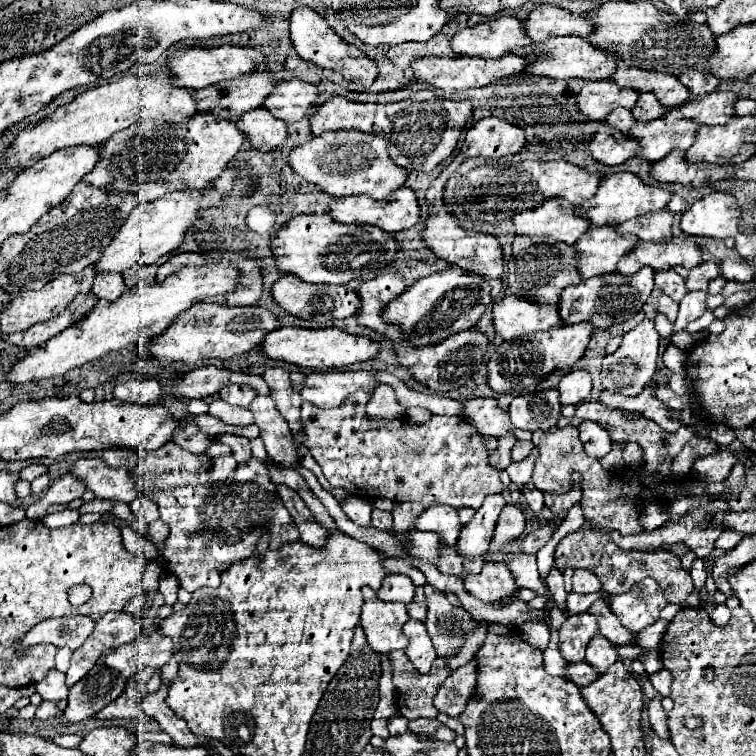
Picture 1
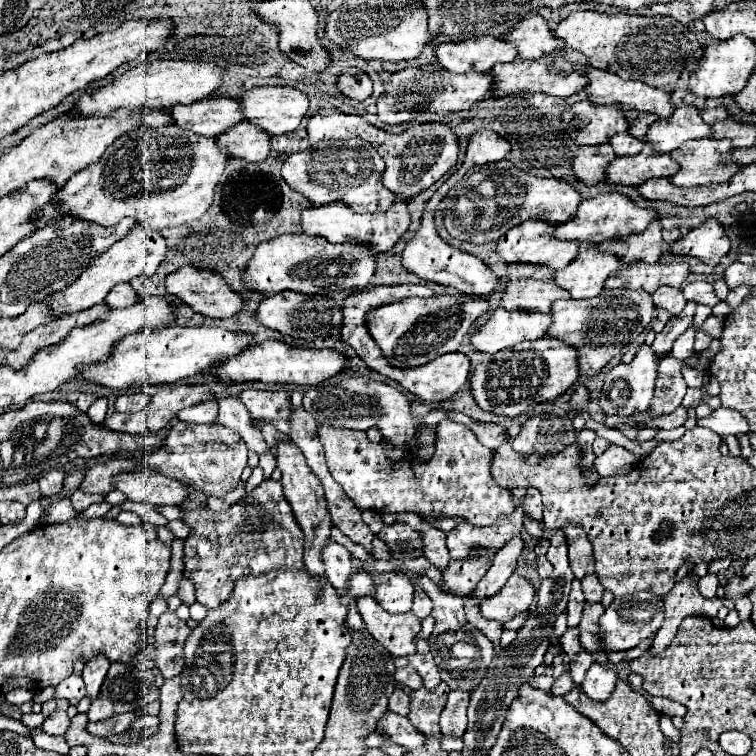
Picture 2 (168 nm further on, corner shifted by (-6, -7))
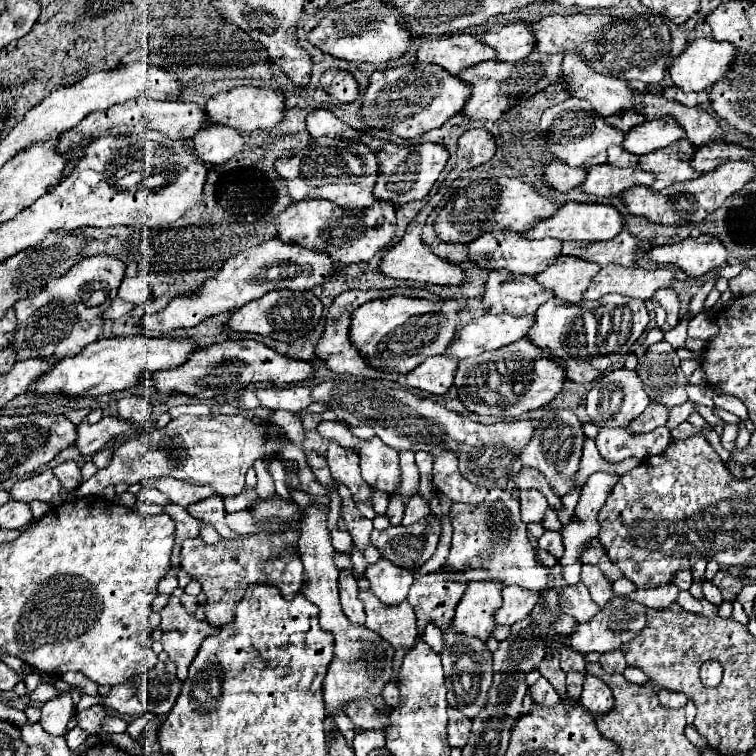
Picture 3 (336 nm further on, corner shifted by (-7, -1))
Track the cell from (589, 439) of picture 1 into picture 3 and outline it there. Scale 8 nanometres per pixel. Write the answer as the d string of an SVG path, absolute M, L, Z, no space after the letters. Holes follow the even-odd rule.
M603 427L595 439L595 445L601 457L607 463L619 463L629 457L647 459L655 453L663 453L663 449L671 443L667 427L657 427L649 433L631 433L621 427Z

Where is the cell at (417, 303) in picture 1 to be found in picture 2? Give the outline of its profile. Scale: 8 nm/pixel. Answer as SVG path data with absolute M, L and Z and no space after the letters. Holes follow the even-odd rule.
M434 295L434 297L408 297L382 305L366 315L368 331L380 345L384 357L394 367L418 367L438 355L458 351L460 343L468 337L472 325L482 319L490 309L488 299L470 295Z

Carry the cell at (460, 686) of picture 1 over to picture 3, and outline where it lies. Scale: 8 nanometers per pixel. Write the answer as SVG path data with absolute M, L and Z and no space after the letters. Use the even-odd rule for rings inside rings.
M449 707L449 725L447 725L447 739L451 747L463 747L471 733L471 721L457 709Z

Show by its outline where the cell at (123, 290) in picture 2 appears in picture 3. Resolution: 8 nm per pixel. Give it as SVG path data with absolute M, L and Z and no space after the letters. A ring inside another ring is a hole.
M145 277L123 279L123 283L119 287L119 297L133 305L143 305L143 303L151 301L151 287Z

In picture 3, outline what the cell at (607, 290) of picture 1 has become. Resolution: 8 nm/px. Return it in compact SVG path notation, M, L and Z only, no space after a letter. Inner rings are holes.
M605 295L603 301L583 301L567 305L555 297L543 303L535 313L535 325L527 331L527 339L543 351L543 357L563 363L565 357L599 357L599 355L625 355L631 345L647 329L649 313L643 301L623 295Z

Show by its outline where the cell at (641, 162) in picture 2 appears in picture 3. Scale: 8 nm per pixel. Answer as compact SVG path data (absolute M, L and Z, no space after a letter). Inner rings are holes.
M597 165L587 171L585 181L581 183L581 189L589 195L597 197L611 197L611 195L621 195L625 189L633 185L643 185L649 187L655 181L651 173L643 173L637 167L611 167L611 165Z

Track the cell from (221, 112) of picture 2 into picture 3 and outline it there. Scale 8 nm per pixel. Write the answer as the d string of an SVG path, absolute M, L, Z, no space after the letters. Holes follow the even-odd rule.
M137 97L137 99L131 99L131 101L125 101L123 105L115 105L115 107L109 107L105 111L95 111L95 113L89 113L77 127L69 129L67 133L63 133L59 137L59 145L57 145L57 151L59 153L67 153L67 169L63 169L63 177L67 177L67 173L71 173L73 169L73 161L79 161L81 157L81 149L77 155L69 155L71 149L73 149L73 143L81 143L81 141L87 141L87 139L99 139L99 137L105 137L105 135L113 135L113 137L127 137L127 135L133 135L135 129L139 131L159 131L171 139L191 139L205 123L205 113L199 109L199 105L195 103L183 103L183 101L155 101L155 99L149 99L149 97Z

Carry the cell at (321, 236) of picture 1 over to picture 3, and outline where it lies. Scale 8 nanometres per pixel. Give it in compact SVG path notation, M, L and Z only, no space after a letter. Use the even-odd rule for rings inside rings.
M271 239L271 241L265 241L257 247L251 247L243 253L231 257L229 261L225 261L225 265L221 267L221 271L217 275L209 277L199 287L199 291L175 297L159 313L145 315L141 319L141 325L149 331L157 331L163 335L171 333L175 329L197 327L207 317L239 309L239 307L259 299L259 297L263 297L269 291L277 291L277 289L307 291L307 289L313 289L315 285L325 283L333 271L335 271L333 259L327 253L309 251L309 249L293 245L293 243L289 245L289 243L283 243L279 239Z

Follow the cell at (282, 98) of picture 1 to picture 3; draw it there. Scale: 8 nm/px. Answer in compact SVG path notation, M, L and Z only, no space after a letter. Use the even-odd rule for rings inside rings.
M237 87L227 93L219 93L211 97L203 111L207 117L207 123L217 123L217 125L229 125L237 131L257 131L257 129L271 129L275 127L283 117L285 117L285 97L279 91L273 89L259 89L259 87Z

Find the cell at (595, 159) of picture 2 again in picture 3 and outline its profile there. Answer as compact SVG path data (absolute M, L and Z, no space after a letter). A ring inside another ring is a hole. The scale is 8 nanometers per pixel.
M553 161L543 175L543 185L549 189L557 189L561 193L579 187L581 181L585 179L585 169L581 167L569 167L563 165L561 161Z

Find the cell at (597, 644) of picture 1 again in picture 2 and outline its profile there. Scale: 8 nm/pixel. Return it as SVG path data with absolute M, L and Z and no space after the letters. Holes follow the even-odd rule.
M594 663L584 681L582 681L582 691L590 697L590 699L596 699L596 701L606 701L612 691L614 691L614 685L618 681L618 673L608 667L608 665L602 665L602 663Z

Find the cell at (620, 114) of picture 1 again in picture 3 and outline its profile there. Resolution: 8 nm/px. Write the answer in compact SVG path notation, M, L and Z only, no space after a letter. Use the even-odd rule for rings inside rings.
M611 147L607 153L607 163L615 167L633 167L639 161L639 155L627 153L623 147Z

